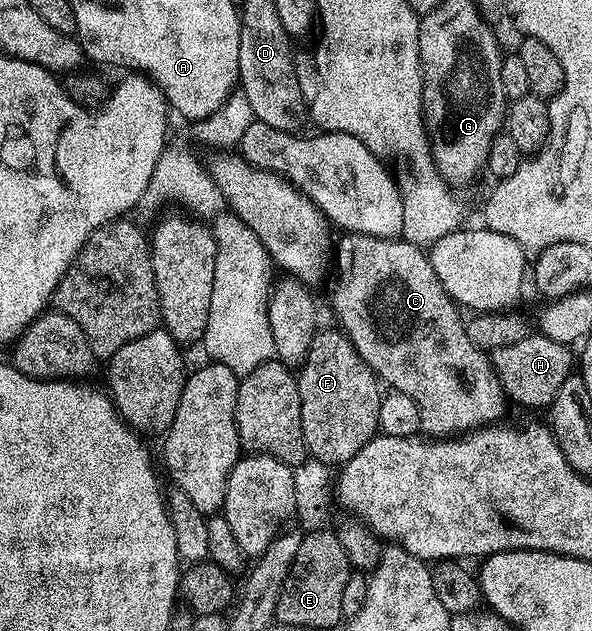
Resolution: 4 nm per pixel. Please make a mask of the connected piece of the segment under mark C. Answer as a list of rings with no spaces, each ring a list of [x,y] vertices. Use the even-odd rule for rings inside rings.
[[[347,233],[342,237],[339,256],[333,259],[334,266],[335,263],[339,266],[339,276],[331,291],[331,307],[339,318],[338,326],[374,375],[379,376],[390,390],[405,393],[405,397],[417,401],[422,434],[455,437],[477,427],[498,424],[505,404],[503,387],[491,367],[488,352],[481,351],[469,341],[464,316],[459,316],[461,307],[438,280],[428,252],[402,237],[382,239],[358,233]]]

